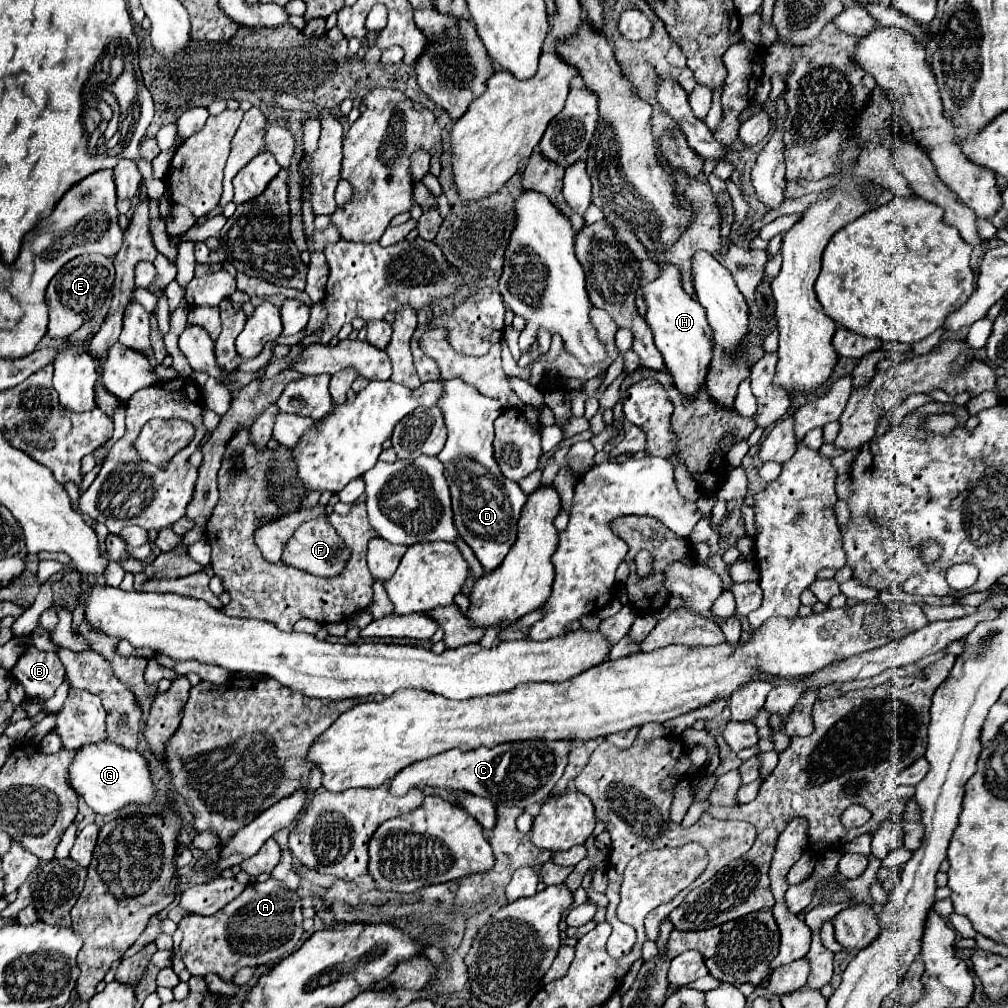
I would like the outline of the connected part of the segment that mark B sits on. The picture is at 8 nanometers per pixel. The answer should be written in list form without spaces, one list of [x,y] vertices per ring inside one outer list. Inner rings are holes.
[[[31,647],[11,669],[15,681],[25,687],[25,695],[41,701],[53,697],[55,689],[65,679],[65,667],[55,651],[39,651]]]

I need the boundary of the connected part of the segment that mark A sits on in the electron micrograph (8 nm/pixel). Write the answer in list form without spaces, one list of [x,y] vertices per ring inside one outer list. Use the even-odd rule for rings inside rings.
[[[269,879],[265,883],[251,883],[237,899],[233,899],[229,905],[225,905],[221,911],[217,911],[211,917],[203,915],[189,915],[179,923],[179,929],[183,931],[181,941],[181,957],[185,967],[191,975],[207,975],[215,973],[223,981],[231,981],[233,975],[241,967],[259,967],[267,963],[277,963],[291,955],[297,947],[297,943],[303,937],[303,913],[301,913],[301,899],[295,891],[289,891],[283,887],[283,883]]]

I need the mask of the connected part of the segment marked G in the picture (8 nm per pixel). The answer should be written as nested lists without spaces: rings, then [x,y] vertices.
[[[87,743],[77,749],[69,765],[69,785],[75,789],[85,803],[101,815],[109,815],[129,803],[139,803],[149,807],[153,801],[153,783],[147,769],[147,761],[137,753],[123,749],[115,743]]]

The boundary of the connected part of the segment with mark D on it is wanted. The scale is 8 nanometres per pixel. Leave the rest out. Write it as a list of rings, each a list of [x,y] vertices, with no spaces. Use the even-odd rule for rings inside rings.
[[[447,379],[443,381],[443,395],[437,407],[443,411],[447,425],[447,443],[437,459],[443,461],[445,479],[451,487],[455,527],[481,561],[483,571],[491,573],[517,541],[517,519],[527,501],[521,487],[509,481],[493,459],[493,421],[499,417],[501,405],[461,379]]]

